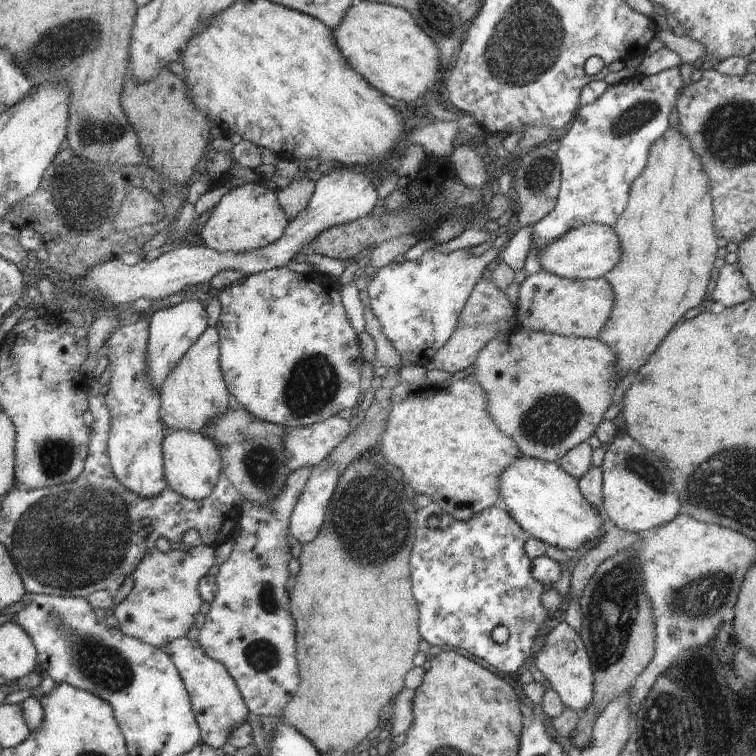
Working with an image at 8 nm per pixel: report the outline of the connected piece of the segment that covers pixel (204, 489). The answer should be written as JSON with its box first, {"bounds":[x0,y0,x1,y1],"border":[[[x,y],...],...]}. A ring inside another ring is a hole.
{"bounds":[162,431,221,501],"border":[[[173,431],[162,443],[163,471],[172,490],[193,501],[204,500],[213,493],[221,475],[221,456],[213,440],[202,433]]]}

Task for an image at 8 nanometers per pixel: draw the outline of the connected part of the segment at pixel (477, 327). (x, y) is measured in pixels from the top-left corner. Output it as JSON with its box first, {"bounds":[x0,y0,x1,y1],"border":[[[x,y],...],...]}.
{"bounds":[426,280,514,377],"border":[[[480,280],[474,285],[464,308],[460,311],[456,330],[450,340],[435,352],[426,366],[427,370],[444,370],[455,377],[461,376],[465,368],[474,366],[480,350],[499,334],[511,329],[509,320],[514,316],[514,305],[508,301],[506,293],[498,290],[492,280]]]}

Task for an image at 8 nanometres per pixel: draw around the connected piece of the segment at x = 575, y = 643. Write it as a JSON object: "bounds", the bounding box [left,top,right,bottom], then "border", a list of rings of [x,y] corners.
{"bounds":[534,622,594,713],"border":[[[561,622],[547,634],[543,642],[534,660],[534,669],[539,669],[548,679],[549,685],[560,695],[566,707],[581,713],[592,702],[594,682],[591,660],[583,640],[576,629]]]}

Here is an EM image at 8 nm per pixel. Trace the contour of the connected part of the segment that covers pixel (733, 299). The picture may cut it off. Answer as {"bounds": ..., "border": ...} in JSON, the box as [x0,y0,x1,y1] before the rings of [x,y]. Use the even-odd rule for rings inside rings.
{"bounds":[709,263,754,307],"border":[[[726,263],[718,272],[718,279],[709,289],[713,302],[731,307],[754,298],[746,277],[736,264]]]}

